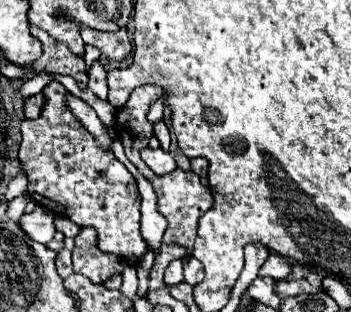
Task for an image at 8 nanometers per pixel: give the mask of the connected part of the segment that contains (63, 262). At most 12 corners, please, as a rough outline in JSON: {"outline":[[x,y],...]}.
{"outline":[[66,247],[56,253],[62,279],[72,275],[72,259]]}

